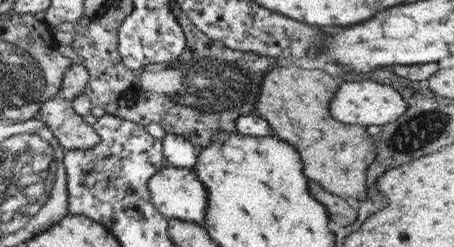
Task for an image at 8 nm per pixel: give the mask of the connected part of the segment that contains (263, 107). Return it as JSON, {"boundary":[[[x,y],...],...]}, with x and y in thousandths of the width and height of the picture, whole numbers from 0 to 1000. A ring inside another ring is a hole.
{"boundary":[[[615,251],[579,300],[575,364],[553,462],[586,486],[606,551],[615,551],[615,567],[628,567],[652,607],[663,648],[663,688],[678,725],[698,733],[729,785],[804,810],[804,680],[828,648],[824,555],[795,506],[756,502],[725,466],[725,405],[733,397],[742,356],[744,340],[711,279],[672,283],[645,271],[637,251]]]}

